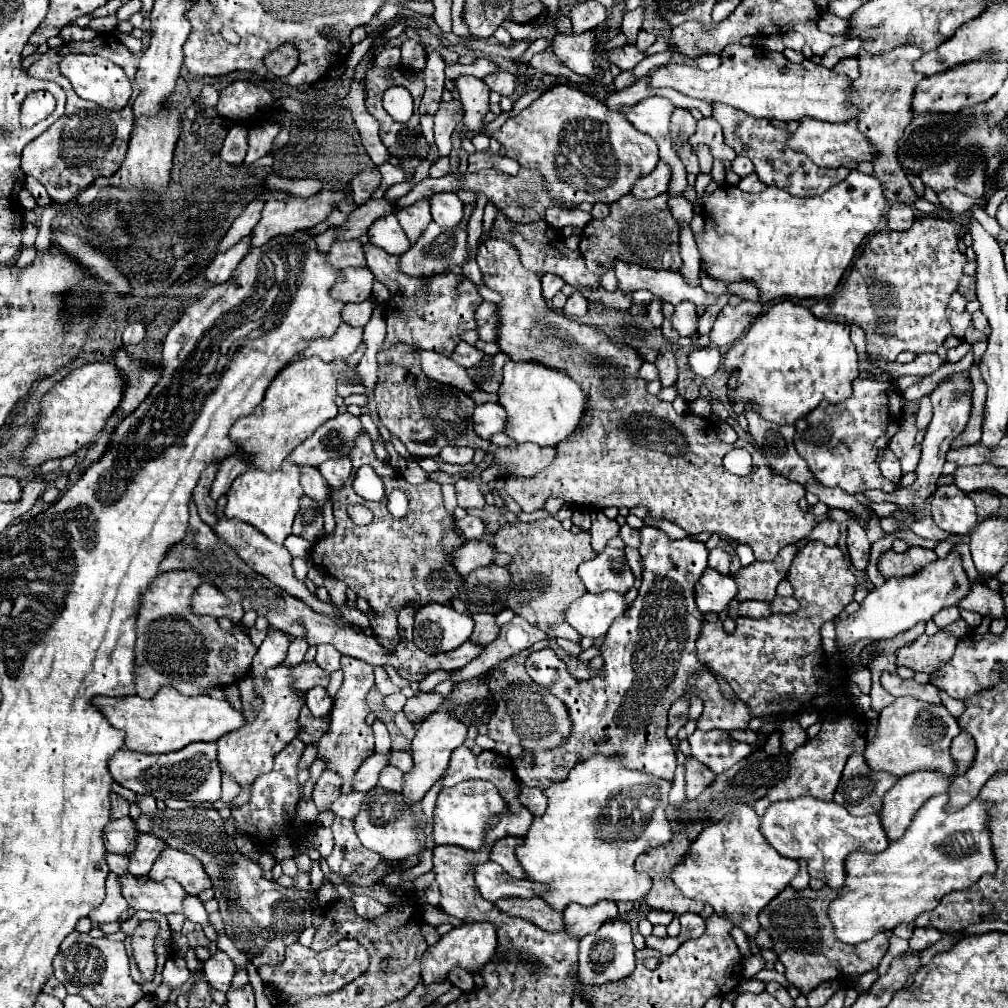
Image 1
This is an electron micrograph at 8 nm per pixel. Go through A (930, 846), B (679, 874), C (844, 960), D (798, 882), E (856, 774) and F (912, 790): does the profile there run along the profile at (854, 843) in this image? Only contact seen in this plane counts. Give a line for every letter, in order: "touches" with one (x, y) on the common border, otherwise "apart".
A: touches (858, 850)
B: touches (771, 844)
C: touches (831, 887)
D: touches (806, 867)
E: touches (850, 812)
F: touches (882, 827)

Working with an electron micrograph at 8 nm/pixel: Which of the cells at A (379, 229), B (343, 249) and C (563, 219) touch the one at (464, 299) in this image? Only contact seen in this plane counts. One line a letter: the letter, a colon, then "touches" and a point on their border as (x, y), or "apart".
A: touches (383, 249)
B: touches (364, 256)
C: apart

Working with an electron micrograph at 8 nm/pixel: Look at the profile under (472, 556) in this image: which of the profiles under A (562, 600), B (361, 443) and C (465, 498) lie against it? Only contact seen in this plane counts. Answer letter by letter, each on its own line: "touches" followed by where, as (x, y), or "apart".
A: touches (493, 546)
B: touches (449, 559)
C: apart

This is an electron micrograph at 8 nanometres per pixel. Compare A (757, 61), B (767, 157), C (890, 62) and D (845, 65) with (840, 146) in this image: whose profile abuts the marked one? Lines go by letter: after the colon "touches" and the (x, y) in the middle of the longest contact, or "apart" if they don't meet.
A: touches (826, 120)
B: touches (809, 157)
C: touches (865, 138)
D: apart

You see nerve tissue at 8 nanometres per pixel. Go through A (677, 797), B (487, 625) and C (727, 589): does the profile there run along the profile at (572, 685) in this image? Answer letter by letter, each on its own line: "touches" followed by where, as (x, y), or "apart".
A: touches (674, 773)
B: apart
C: touches (693, 593)

